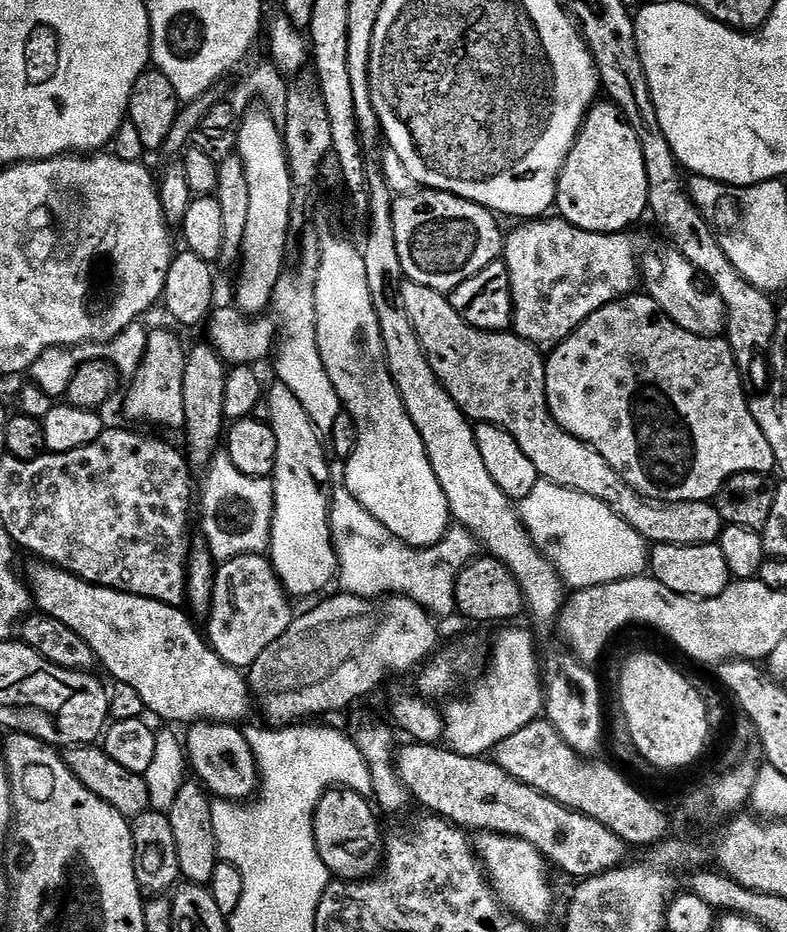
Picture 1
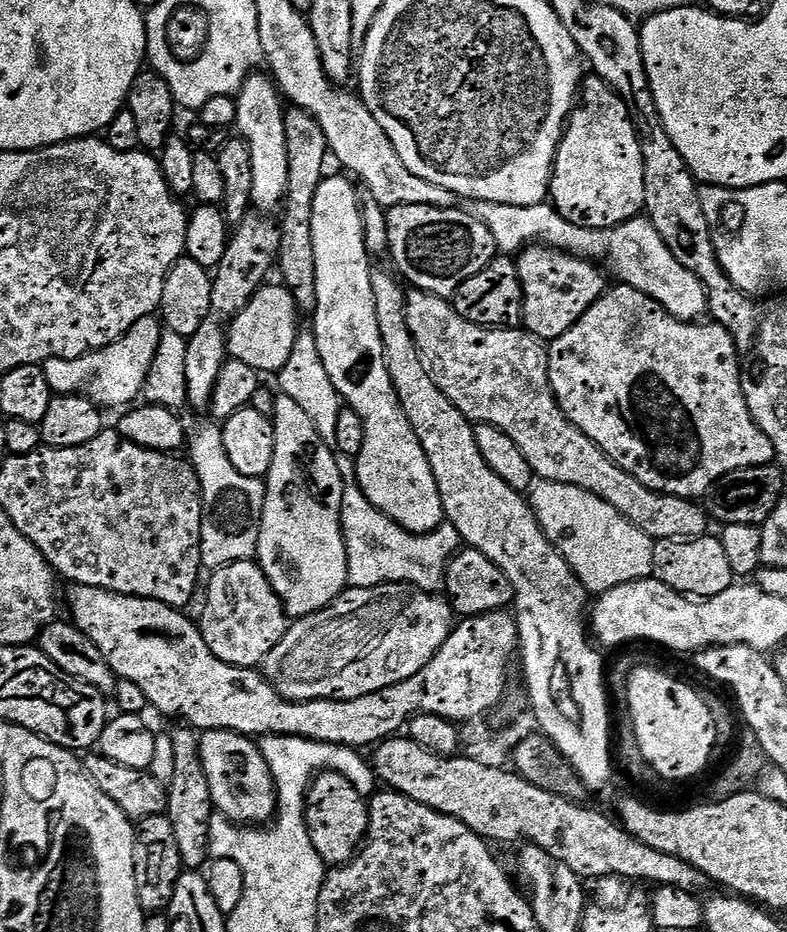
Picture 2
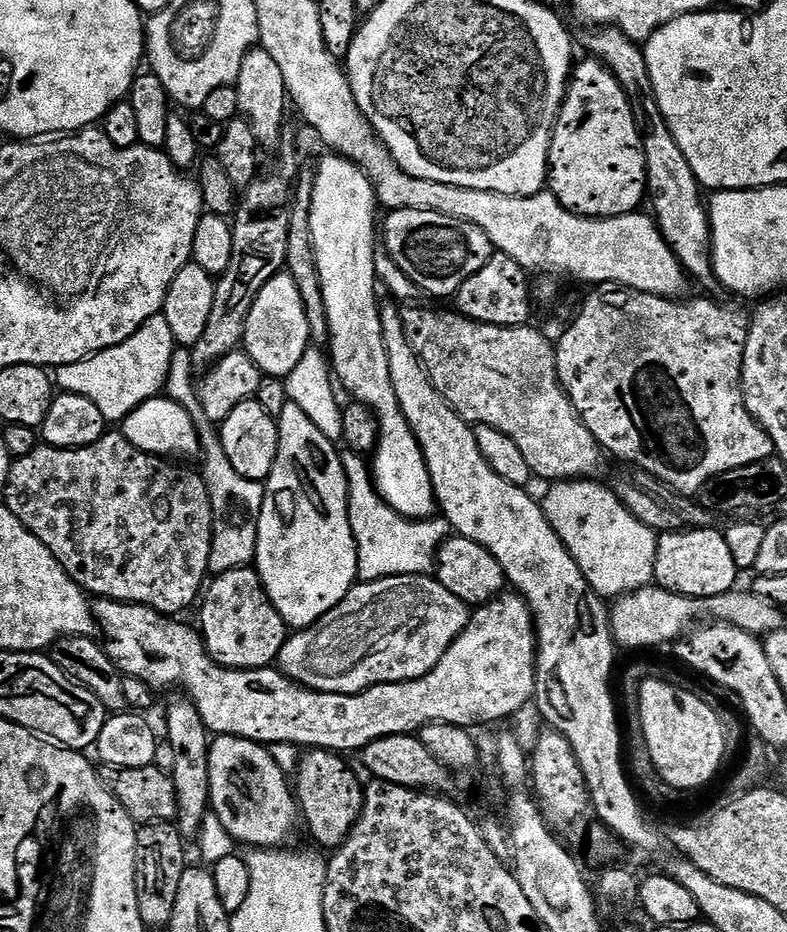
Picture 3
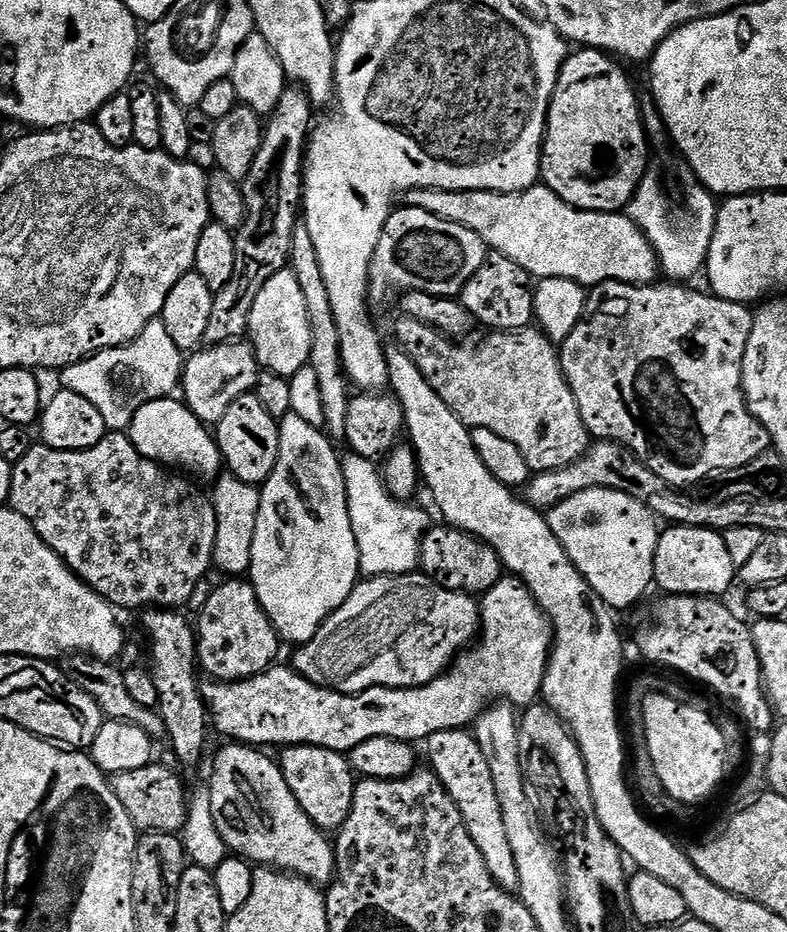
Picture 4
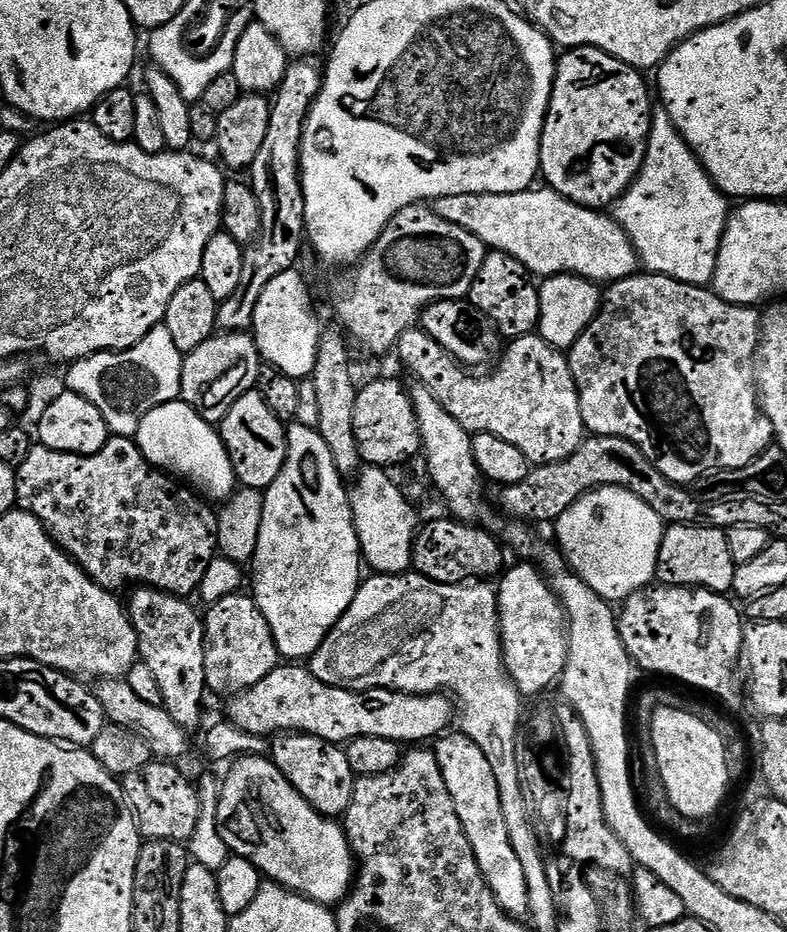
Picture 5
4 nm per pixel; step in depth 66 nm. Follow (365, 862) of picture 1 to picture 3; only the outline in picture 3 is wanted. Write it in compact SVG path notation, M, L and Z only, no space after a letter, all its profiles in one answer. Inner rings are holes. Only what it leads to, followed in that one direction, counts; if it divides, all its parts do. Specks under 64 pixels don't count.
M308 750L299 757L294 769L294 795L302 824L327 850L344 845L350 830L358 822L364 805L364 788L360 780L348 769L343 755L323 750Z

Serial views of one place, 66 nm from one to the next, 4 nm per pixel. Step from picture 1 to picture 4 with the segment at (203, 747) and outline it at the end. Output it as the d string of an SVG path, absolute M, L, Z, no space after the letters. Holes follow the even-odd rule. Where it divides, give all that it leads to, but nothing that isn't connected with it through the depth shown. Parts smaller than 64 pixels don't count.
M239 742L225 743L225 748L216 756L216 765L212 768L212 817L218 834L224 839L224 847L256 866L267 866L283 870L295 876L302 876L317 886L324 886L333 879L336 870L334 844L325 833L298 806L298 798L290 790L282 774L279 763L263 756L261 749Z

